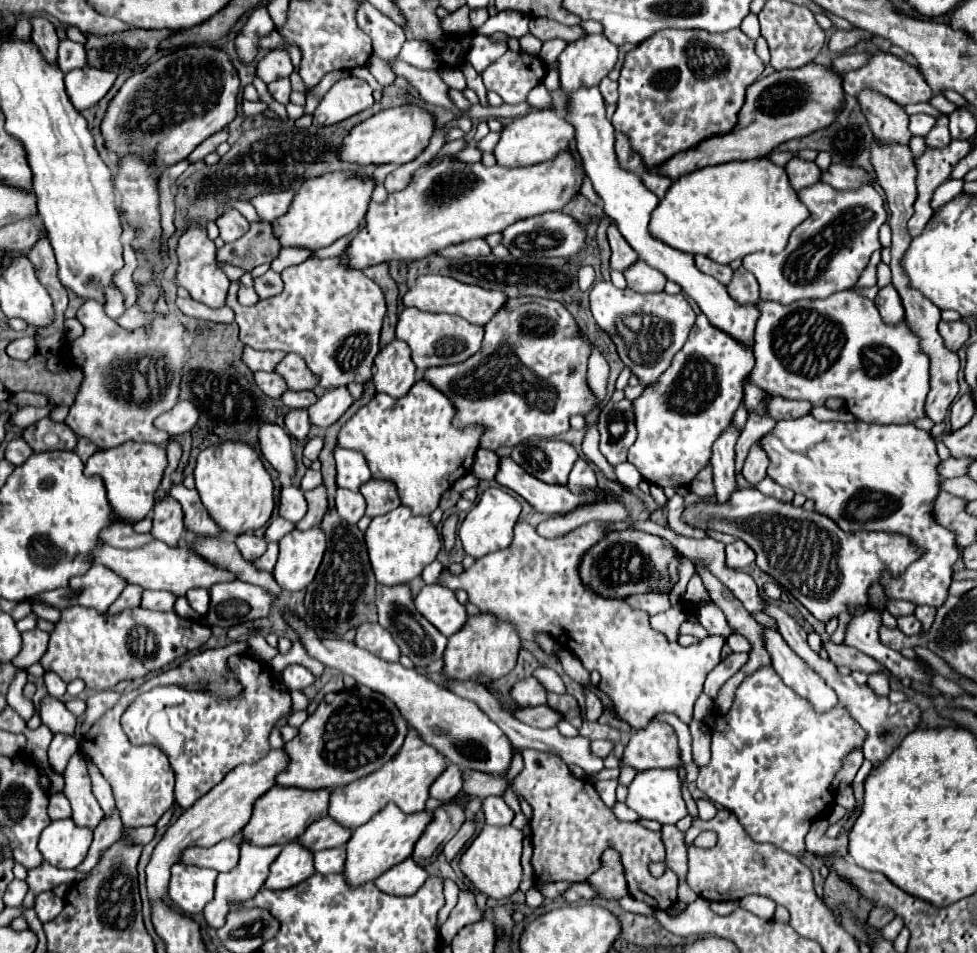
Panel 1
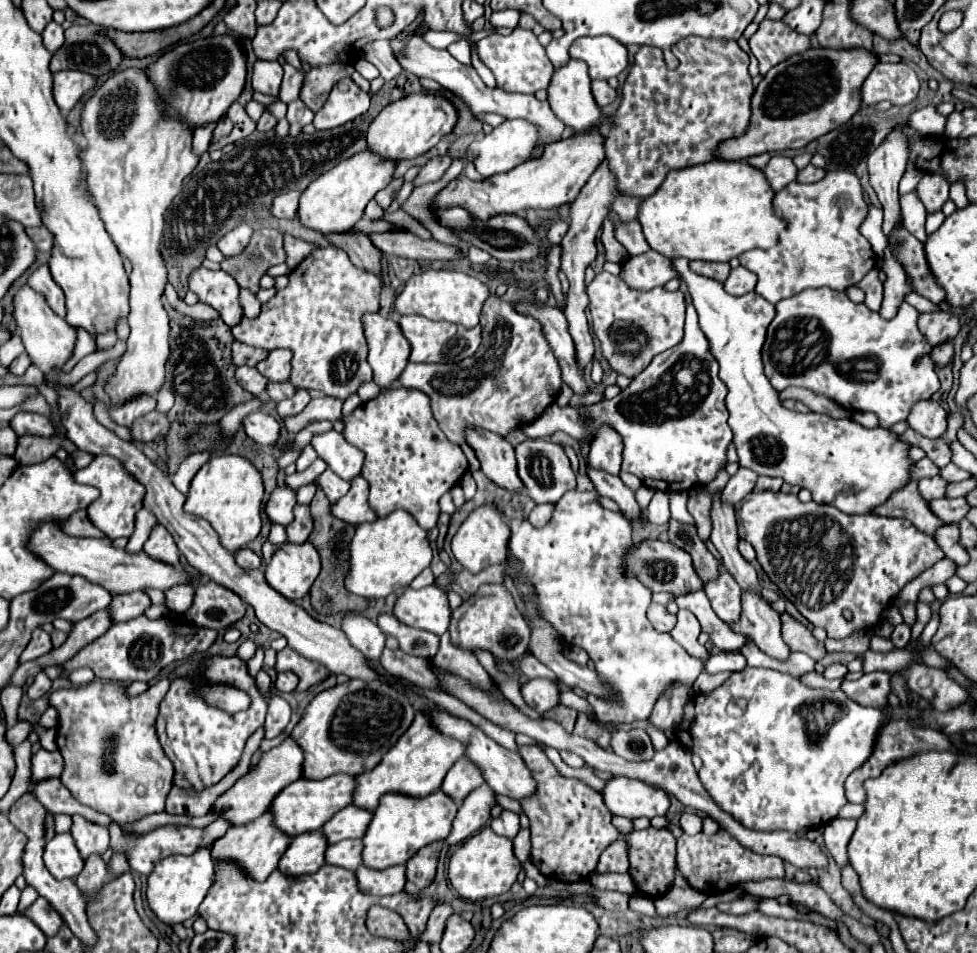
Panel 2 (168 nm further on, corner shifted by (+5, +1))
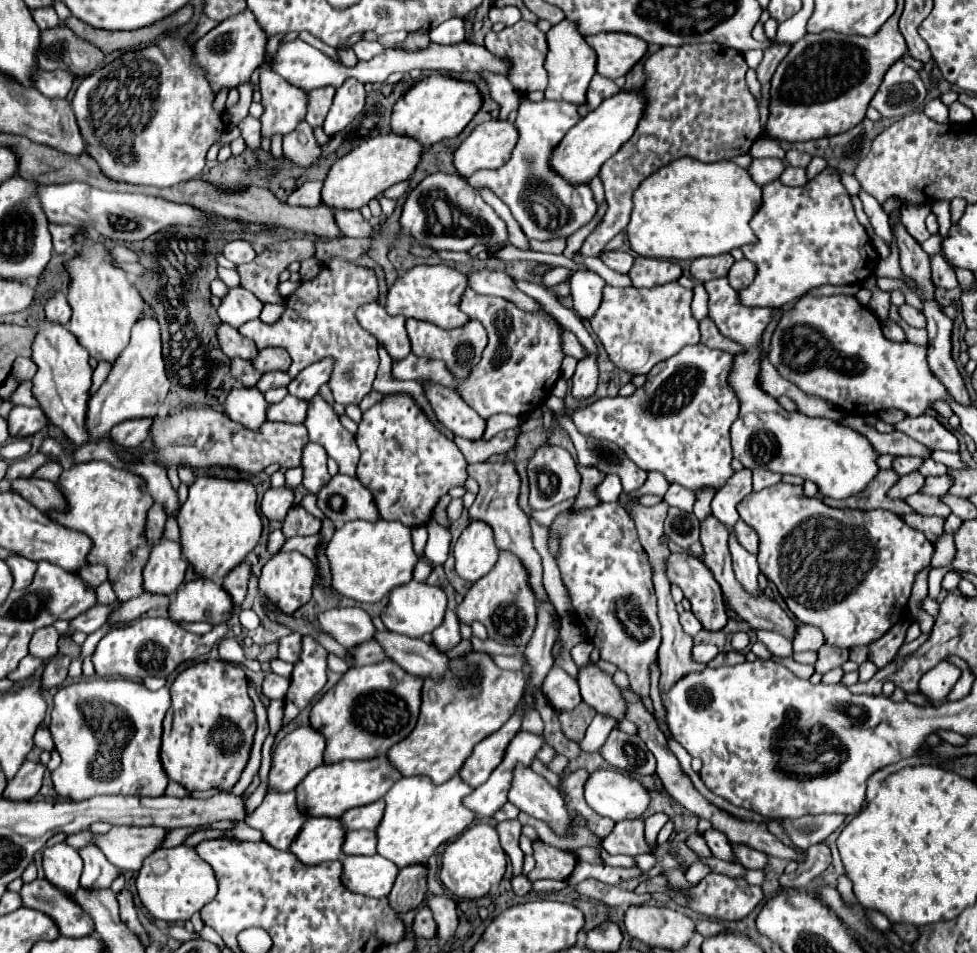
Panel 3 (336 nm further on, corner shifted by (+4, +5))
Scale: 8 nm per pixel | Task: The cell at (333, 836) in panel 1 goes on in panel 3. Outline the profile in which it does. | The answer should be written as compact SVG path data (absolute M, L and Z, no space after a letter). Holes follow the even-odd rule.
M382 799L374 801L370 805L362 805L362 807L354 807L350 811L346 811L342 815L342 821L346 823L346 827L352 829L376 829L378 821L382 821Z

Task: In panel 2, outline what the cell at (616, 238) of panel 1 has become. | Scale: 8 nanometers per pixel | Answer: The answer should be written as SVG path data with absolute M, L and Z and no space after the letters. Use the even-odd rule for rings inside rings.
M605 217L605 221L603 221L601 243L603 243L603 247L605 247L605 261L625 263L625 259L629 257L627 249L615 239L615 235L613 235L613 223L609 221L609 217Z

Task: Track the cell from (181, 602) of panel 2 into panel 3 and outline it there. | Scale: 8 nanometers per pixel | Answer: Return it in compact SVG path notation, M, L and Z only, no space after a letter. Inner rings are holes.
M142 593L142 597L134 597L122 605L118 605L118 609L114 609L114 613L110 613L110 625L124 625L124 623L132 623L136 619L140 619L140 615L144 615L148 609L152 607L160 607L160 605L168 605L170 599L162 597L162 595L152 595L152 593Z

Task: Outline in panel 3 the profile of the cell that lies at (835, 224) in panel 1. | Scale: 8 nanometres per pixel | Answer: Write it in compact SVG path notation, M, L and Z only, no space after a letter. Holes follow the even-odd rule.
M828 167L818 177L808 181L802 187L788 187L780 181L772 181L762 185L762 205L758 213L750 219L750 227L754 229L758 243L754 247L742 247L744 257L758 265L756 279L746 289L738 291L738 299L750 307L782 307L790 301L798 301L810 289L822 285L854 285L864 283L868 277L874 275L878 253L872 247L872 241L866 229L858 223L850 195L840 183L838 169Z

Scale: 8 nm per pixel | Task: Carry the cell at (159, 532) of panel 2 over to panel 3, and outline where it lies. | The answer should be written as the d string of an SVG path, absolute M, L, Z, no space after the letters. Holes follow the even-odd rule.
M158 541L158 545L152 547L150 559L144 567L144 589L156 595L174 595L178 591L178 587L184 581L184 573L186 573L186 561L182 559L182 551L180 551L180 543L178 541Z

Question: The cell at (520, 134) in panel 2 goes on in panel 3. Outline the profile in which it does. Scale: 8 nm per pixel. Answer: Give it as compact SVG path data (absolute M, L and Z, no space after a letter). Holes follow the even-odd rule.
M510 121L482 123L454 151L454 167L462 177L480 169L498 169L510 159L516 139L518 131Z

